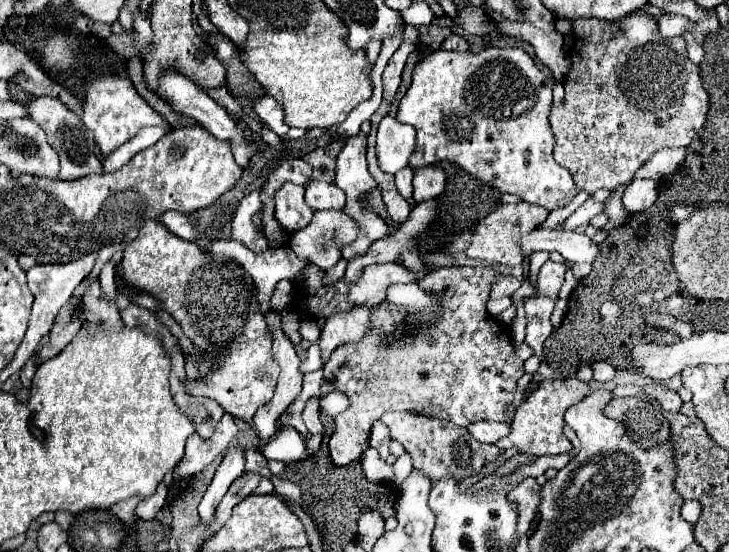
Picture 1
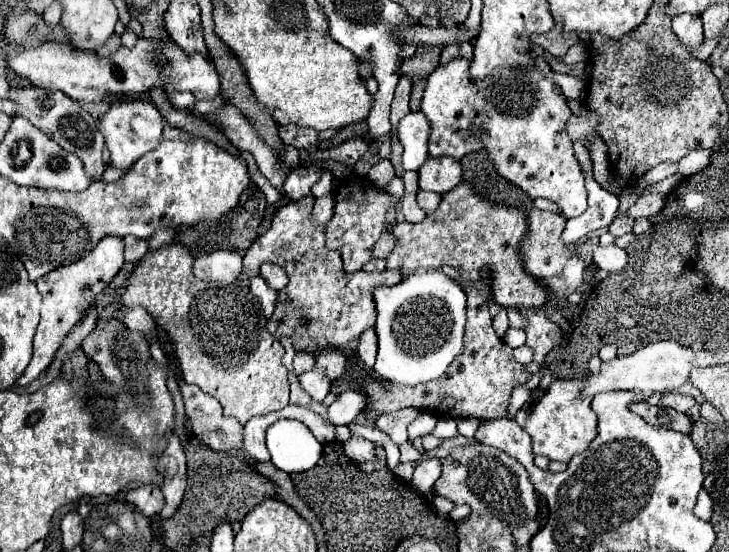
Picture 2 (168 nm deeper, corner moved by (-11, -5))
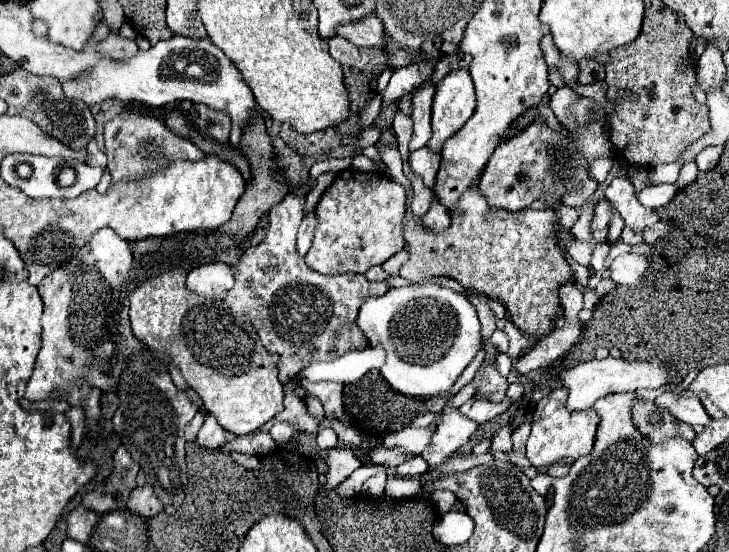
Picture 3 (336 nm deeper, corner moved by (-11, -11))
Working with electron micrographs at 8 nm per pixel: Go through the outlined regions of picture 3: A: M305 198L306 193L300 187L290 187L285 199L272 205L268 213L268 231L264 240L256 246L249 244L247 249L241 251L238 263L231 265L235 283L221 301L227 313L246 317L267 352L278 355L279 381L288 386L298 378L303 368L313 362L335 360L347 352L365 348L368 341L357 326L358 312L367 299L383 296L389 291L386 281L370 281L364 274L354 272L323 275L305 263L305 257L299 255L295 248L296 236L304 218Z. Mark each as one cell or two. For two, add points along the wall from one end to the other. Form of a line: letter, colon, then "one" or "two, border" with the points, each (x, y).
A: one

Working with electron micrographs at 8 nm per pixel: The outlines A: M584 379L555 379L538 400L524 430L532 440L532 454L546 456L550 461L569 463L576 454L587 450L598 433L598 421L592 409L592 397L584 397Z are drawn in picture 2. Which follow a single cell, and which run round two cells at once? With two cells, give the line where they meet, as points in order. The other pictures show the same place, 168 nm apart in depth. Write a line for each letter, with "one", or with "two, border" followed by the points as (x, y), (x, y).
A: one

